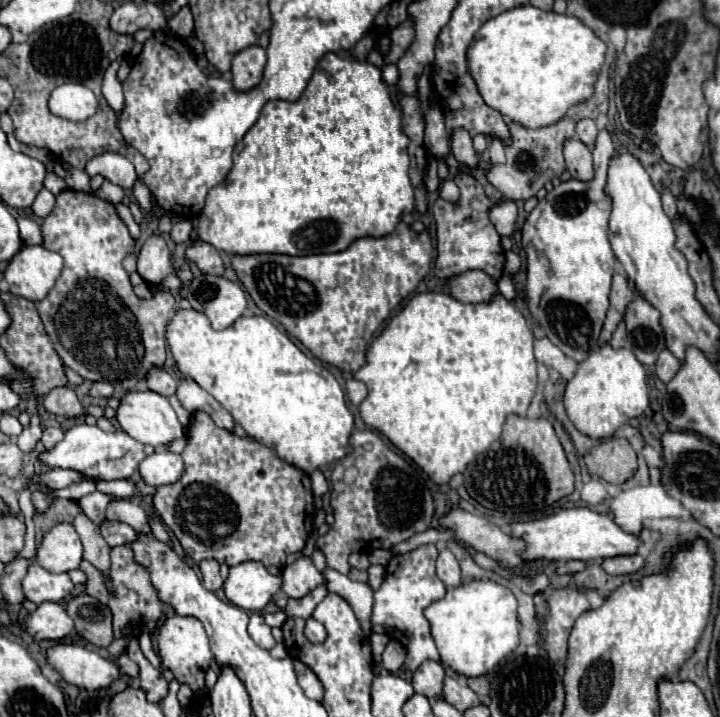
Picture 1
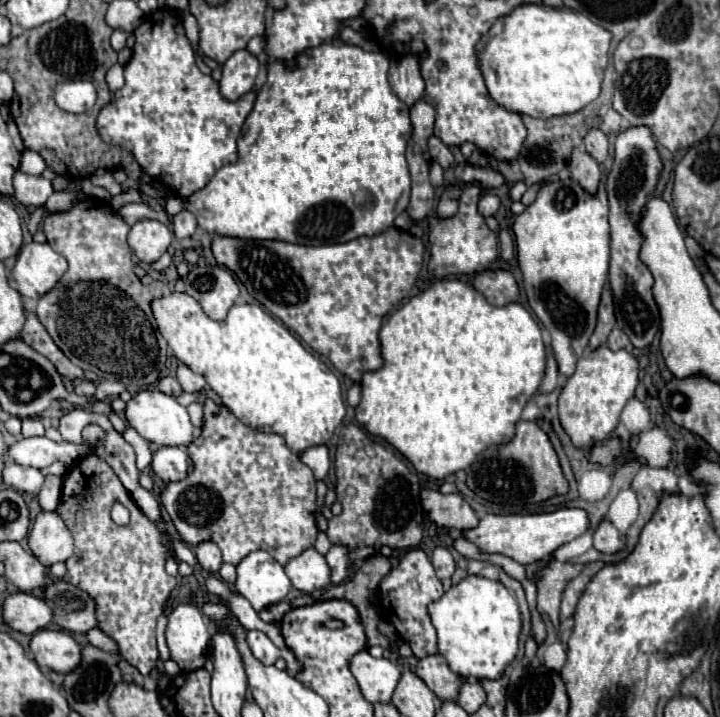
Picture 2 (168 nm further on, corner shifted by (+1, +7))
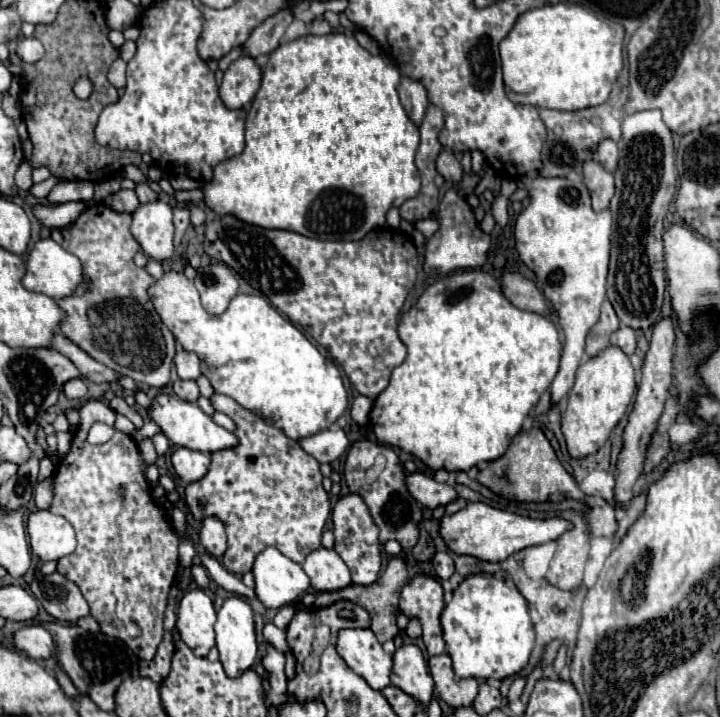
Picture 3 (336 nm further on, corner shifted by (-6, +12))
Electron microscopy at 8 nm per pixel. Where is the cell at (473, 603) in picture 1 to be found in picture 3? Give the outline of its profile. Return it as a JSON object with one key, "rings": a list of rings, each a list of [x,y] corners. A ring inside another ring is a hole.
{"rings":[[[474,574],[468,576],[456,590],[452,600],[446,604],[442,612],[442,628],[446,650],[454,662],[454,672],[460,678],[496,678],[504,680],[508,676],[516,676],[522,668],[526,668],[530,652],[534,648],[534,626],[528,614],[528,602],[520,596],[516,586],[508,586],[502,578],[490,574]]]}

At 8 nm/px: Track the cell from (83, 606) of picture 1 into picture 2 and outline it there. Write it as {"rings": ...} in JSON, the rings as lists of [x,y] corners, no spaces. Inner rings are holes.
{"rings":[[[59,581],[45,587],[45,601],[53,609],[53,621],[73,633],[87,633],[97,627],[95,601],[71,583]]]}

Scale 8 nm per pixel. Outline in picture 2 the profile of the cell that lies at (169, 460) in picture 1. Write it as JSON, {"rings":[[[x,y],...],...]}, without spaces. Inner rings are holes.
{"rings":[[[159,447],[153,453],[151,467],[157,477],[161,477],[165,483],[169,481],[181,481],[187,477],[187,451],[185,447]]]}

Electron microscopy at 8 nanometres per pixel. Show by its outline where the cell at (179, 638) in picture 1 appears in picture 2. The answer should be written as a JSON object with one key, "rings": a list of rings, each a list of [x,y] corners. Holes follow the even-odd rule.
{"rings":[[[195,603],[177,605],[167,617],[167,647],[181,671],[201,669],[209,657],[209,629]]]}

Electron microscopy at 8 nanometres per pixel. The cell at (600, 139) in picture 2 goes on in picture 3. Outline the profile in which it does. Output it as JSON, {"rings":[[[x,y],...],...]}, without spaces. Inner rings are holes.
{"rings":[[[602,140],[594,158],[604,164],[604,168],[608,168],[608,172],[614,172],[616,170],[616,164],[618,164],[618,146],[616,142],[612,140]]]}

